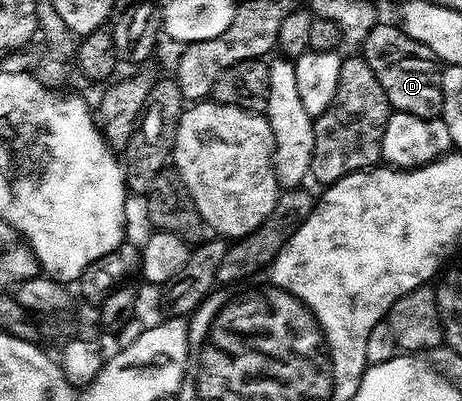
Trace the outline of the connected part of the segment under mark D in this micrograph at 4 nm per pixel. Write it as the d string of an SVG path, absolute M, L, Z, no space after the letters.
M377 22L361 42L361 55L369 62L369 70L377 74L381 90L385 90L392 109L421 118L436 119L443 111L443 87L441 86L441 62L417 38L405 34L398 23Z

